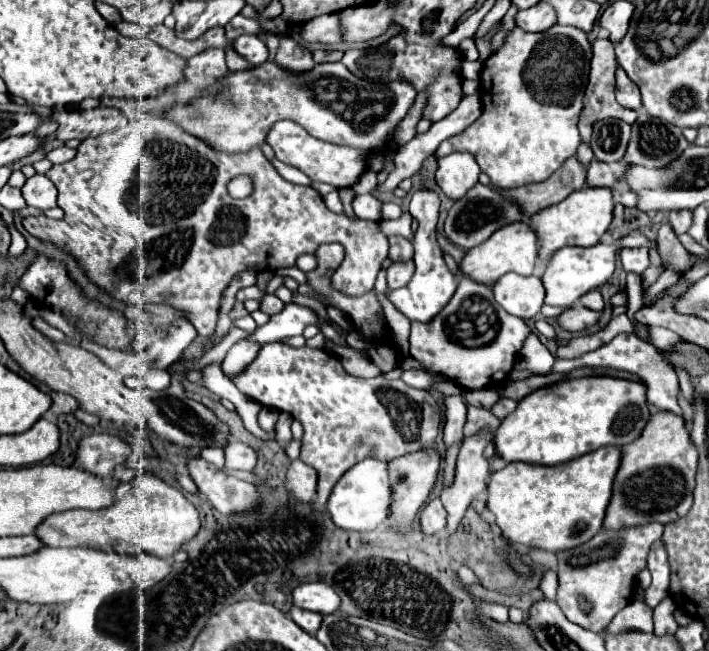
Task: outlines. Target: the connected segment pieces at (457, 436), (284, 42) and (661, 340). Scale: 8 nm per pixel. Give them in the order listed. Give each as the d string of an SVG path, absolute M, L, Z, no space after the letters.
M447 397L445 399L445 447L459 445L463 439L463 425L467 423L467 405L461 397Z
M289 35L279 37L279 49L277 49L275 61L281 67L289 67L291 71L309 71L315 65L309 49L305 49L303 45L299 45Z
M649 327L649 333L651 333L653 345L663 349L663 351L669 351L669 349L677 347L679 343L683 343L683 339L677 333L673 333L669 329L663 329L663 327Z

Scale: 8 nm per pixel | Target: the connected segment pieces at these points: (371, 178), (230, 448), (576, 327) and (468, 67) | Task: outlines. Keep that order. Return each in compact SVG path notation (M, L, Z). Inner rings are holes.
M365 172L365 175L363 174L357 184L355 183L355 185L351 186L350 189L355 193L355 195L362 195L370 193L377 184L377 173Z
M231 441L227 445L227 449L223 449L223 451L227 451L225 453L225 467L227 469L253 471L257 465L257 451L241 441Z
M575 303L575 307L569 307L567 311L563 311L555 321L557 321L557 325L559 325L561 329L573 333L573 331L581 331L581 329L585 329L585 327L595 325L597 319L599 319L599 315L601 315L601 313L589 311L589 309L585 309L583 305Z
M463 60L461 64L461 75L463 79L476 80L479 78L483 64L479 61Z

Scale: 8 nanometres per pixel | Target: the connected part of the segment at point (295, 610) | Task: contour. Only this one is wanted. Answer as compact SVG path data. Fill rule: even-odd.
M291 607L291 619L309 635L315 635L319 631L319 625L323 621L323 617L319 613L311 613L311 611L303 611L299 607Z

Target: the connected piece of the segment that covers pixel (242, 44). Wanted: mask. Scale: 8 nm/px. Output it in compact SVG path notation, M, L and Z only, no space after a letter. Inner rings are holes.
M241 35L241 37L235 39L233 47L235 47L235 51L237 51L245 61L249 61L251 65L265 63L267 57L269 57L267 45L265 45L257 35Z

